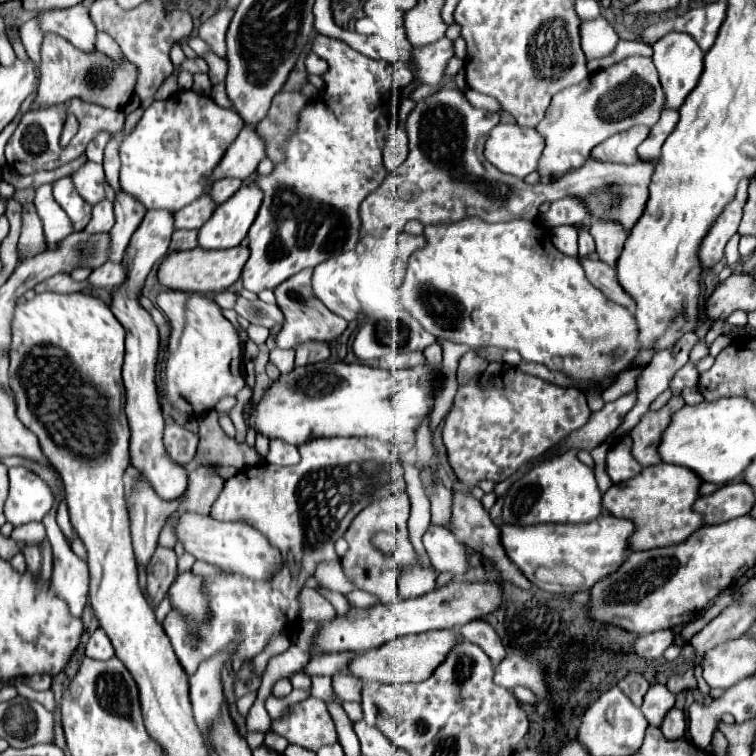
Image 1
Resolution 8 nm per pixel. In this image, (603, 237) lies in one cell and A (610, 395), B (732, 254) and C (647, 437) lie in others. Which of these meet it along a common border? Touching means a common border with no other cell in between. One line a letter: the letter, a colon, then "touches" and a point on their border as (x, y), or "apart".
A: apart
B: apart
C: apart

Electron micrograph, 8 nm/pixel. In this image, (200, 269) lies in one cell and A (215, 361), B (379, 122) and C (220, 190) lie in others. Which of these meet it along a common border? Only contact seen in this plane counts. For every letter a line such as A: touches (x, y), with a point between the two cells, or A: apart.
A: touches (190, 291)
B: touches (246, 261)
C: apart

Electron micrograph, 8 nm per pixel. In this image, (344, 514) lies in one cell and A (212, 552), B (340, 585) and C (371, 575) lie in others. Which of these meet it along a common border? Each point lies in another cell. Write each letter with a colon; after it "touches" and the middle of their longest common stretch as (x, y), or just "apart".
A: touches (266, 540)
B: touches (324, 562)
C: touches (369, 504)

